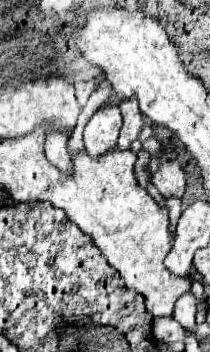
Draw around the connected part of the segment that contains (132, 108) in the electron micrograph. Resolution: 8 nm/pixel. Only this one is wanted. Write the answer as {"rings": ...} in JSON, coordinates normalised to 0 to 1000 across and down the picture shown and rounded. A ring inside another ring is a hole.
{"rings":[[[590,284],[581,301],[571,301],[571,313],[581,313],[590,352],[581,352],[581,381],[562,392],[562,420],[571,426],[619,426],[619,409],[638,398],[657,398],[657,386],[667,386],[686,341],[676,341],[676,324],[657,313],[657,290]]]}

